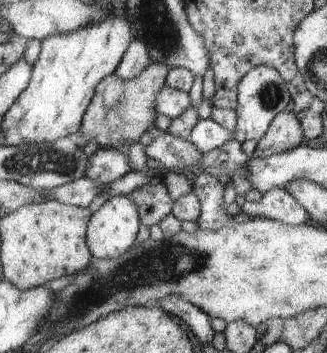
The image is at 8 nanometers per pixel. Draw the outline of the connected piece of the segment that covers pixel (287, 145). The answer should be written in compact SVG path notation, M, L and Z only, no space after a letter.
M283 111L271 123L267 133L259 139L251 157L265 158L290 151L302 143L305 135L298 116L294 112Z

